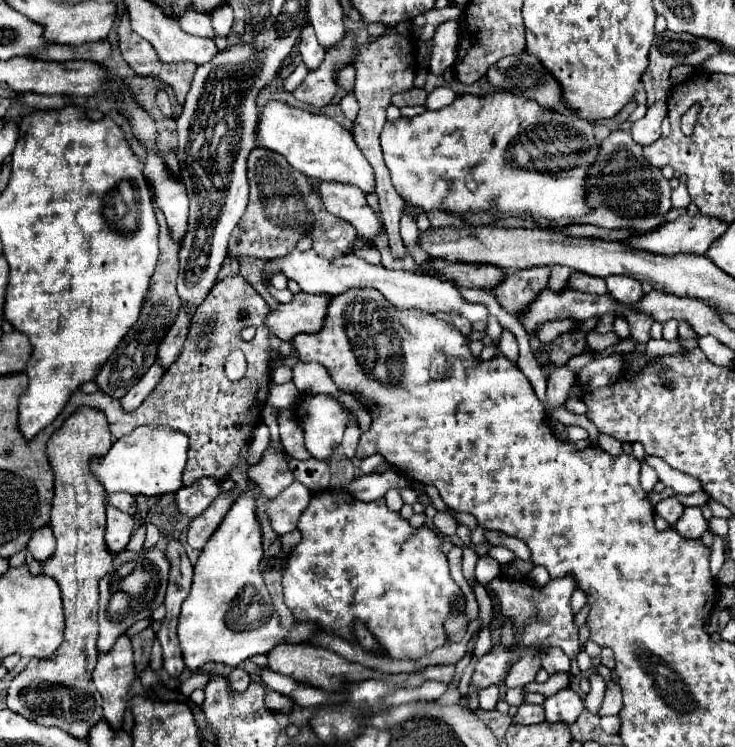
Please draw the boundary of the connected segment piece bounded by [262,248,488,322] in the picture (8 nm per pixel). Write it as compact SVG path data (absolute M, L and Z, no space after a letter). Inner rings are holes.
M310 248L306 252L294 250L288 256L272 258L272 260L268 260L268 264L262 270L262 280L264 280L266 288L268 288L268 292L276 292L274 286L272 286L272 276L276 276L276 274L284 274L288 280L294 280L302 288L302 292L308 292L308 294L330 294L330 296L334 296L334 294L346 292L350 288L376 288L376 290L380 290L384 294L384 298L390 304L394 304L396 308L402 308L402 310L418 308L418 310L422 310L426 314L456 312L456 314L468 318L470 322L478 322L478 320L486 322L486 318L488 318L486 306L466 302L452 284L442 282L436 276L422 274L422 272L412 274L412 272L404 272L404 270L386 270L382 264L372 266L364 258L354 256L354 254L346 254L346 256L328 260L328 258L318 256Z

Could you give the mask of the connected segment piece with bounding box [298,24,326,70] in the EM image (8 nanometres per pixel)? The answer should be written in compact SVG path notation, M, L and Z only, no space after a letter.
M310 24L302 28L302 36L300 36L298 48L300 48L300 54L302 54L302 62L306 64L308 70L316 70L322 64L326 52L318 44L318 40L314 36L314 28L310 28Z

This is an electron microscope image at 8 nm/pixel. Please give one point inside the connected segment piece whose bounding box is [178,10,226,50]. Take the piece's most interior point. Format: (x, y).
(193, 22)

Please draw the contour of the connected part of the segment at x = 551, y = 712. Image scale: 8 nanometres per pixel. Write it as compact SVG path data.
M564 688L558 694L544 700L544 710L548 722L564 722L572 726L582 714L584 702L572 688Z

